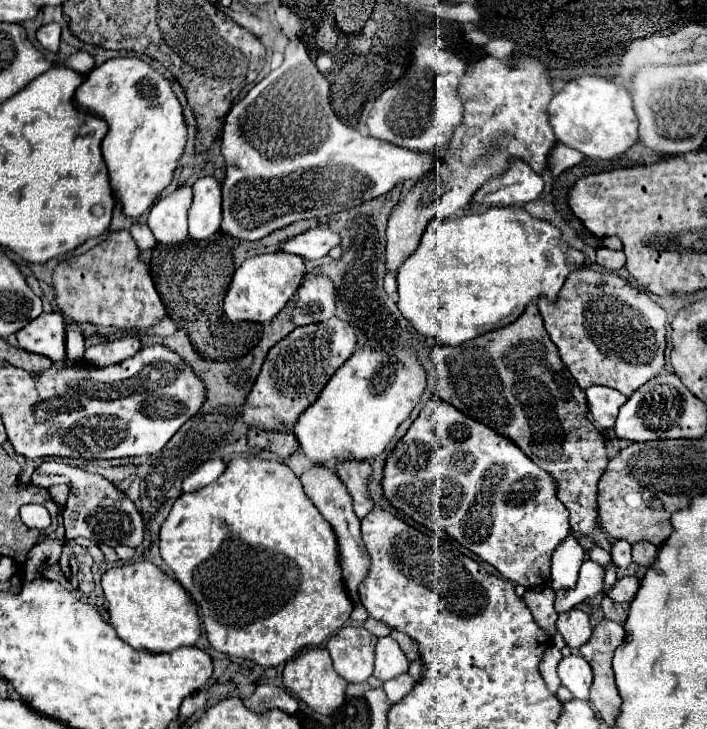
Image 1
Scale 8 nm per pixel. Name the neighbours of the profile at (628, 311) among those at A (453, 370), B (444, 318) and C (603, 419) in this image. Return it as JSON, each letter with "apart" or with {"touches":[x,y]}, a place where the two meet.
{"A":{"touches":[557,348]},"B":{"touches":[561,287]},"C":{"touches":[610,387]}}

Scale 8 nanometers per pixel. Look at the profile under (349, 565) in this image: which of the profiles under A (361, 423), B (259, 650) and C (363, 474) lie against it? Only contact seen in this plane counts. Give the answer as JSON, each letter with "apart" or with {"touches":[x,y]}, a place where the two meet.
{"A":{"touches":[322,466]},"B":{"touches":[335,539]},"C":{"touches":[347,492]}}

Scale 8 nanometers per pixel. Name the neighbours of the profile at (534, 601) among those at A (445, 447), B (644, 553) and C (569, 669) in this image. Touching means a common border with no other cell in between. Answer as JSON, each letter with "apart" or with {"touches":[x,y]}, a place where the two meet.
{"A":{"touches":[538,586]},"B":"apart","C":"apart"}

